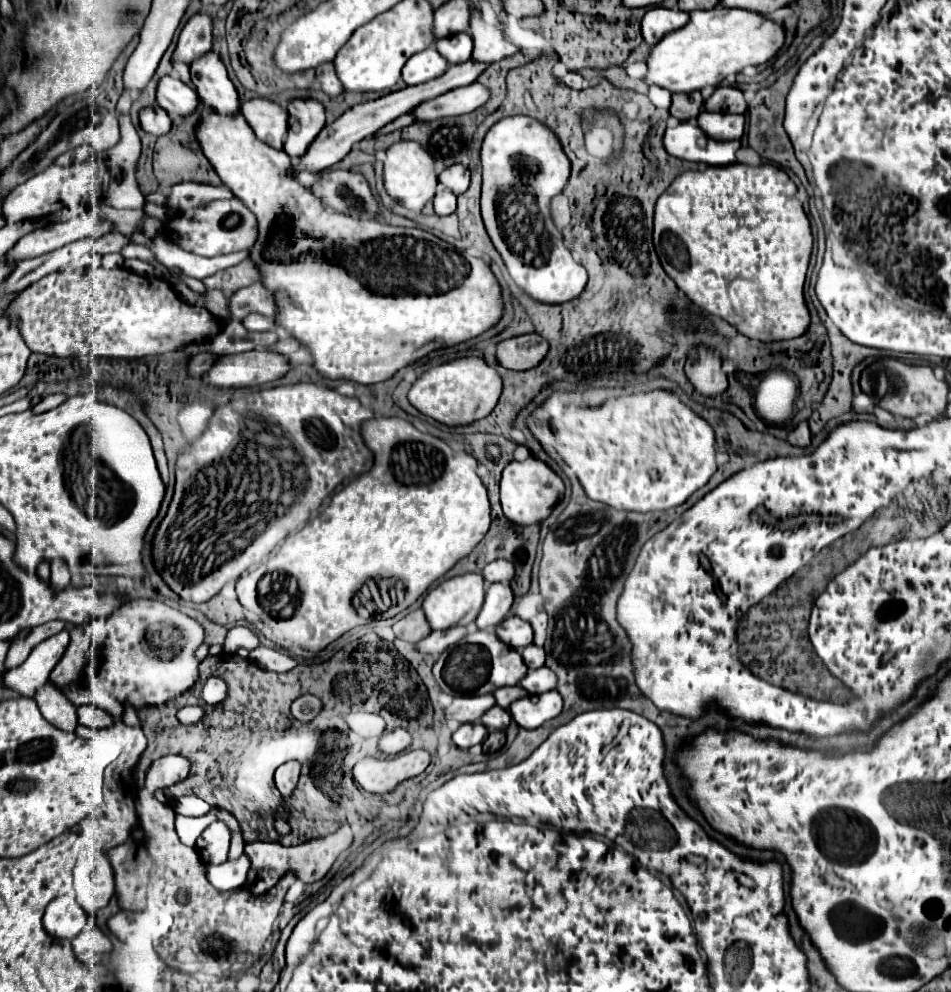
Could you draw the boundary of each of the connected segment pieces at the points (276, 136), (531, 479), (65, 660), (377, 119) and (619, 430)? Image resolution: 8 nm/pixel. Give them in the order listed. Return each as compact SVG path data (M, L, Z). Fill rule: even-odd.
M250 99L242 103L242 115L262 143L282 149L288 129L288 113L280 105L266 99Z
M528 457L526 461L510 461L500 479L500 501L504 515L516 523L516 525L530 525L530 523L540 523L544 521L554 503L564 495L564 483L562 479L542 461Z
M86 625L74 627L70 631L70 643L68 643L62 659L58 661L58 665L50 673L52 681L58 683L60 687L68 687L70 683L74 683L86 667L86 659L92 649L92 643L94 643L94 639L88 633Z
M464 61L464 63L458 63L458 65L450 65L448 71L434 79L434 81L426 81L422 85L414 85L414 87L406 87L406 89L400 89L400 91L394 91L394 93L388 93L376 101L368 101L368 103L362 103L362 105L354 105L352 109L348 109L344 115L340 115L334 123L326 125L318 137L314 139L314 143L310 145L310 149L298 159L298 165L294 165L294 171L310 171L310 173L316 173L316 171L322 171L322 169L328 169L332 167L334 163L338 163L340 159L344 159L344 155L350 151L350 147L354 147L358 141L366 139L366 137L372 137L374 133L378 133L384 125L392 123L394 119L398 119L400 115L404 113L410 113L412 109L416 109L420 103L424 101L430 101L446 91L452 91L456 87L464 87L464 85L470 85L474 83L486 69L490 67L490 63L478 63L478 61Z
M670 389L640 391L610 397L602 405L566 407L562 417L551 420L556 437L554 447L562 461L574 471L584 493L592 501L600 501L622 511L666 511L682 505L696 489L704 487L716 473L716 437L710 423L694 413L678 393Z

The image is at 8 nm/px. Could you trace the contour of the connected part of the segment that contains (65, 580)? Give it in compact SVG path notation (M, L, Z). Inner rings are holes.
M52 561L50 567L52 567L50 585L52 585L56 591L62 591L64 587L68 587L68 585L70 585L70 573L68 573L66 563L64 563L64 561Z

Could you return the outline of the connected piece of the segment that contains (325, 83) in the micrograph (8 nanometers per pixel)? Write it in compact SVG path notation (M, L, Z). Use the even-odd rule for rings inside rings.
M326 63L326 65L320 65L316 69L316 77L320 81L320 87L322 91L328 95L328 97L336 97L340 95L344 89L342 89L342 83L338 81L336 77L336 71L334 71L334 65L332 63Z

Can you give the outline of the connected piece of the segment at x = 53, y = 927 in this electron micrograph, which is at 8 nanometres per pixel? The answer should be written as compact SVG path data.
M72 893L50 901L44 913L44 929L58 939L74 939L86 927L86 923L88 913Z

